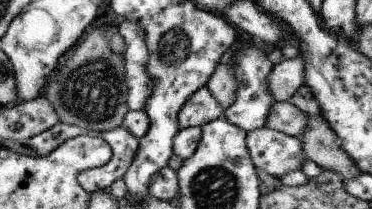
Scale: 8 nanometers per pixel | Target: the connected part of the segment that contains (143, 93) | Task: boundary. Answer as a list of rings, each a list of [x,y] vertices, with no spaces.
[[[122,21],[119,24],[120,34],[125,38],[127,51],[125,59],[125,81],[129,87],[129,110],[143,110],[145,101],[153,93],[153,79],[149,77],[145,65],[149,61],[149,49],[144,40],[143,27],[135,22]]]

